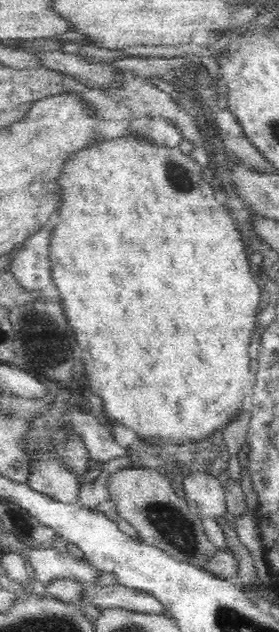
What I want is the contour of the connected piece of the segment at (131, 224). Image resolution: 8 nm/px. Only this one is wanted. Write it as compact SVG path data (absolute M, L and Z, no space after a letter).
M127 132L120 134L119 138L105 138L99 137L95 142L91 142L85 145L85 148L81 150L73 151L69 154L69 158L65 160L65 174L57 176L59 178L59 206L56 206L57 210L53 212L52 224L55 228L52 230L51 238L48 241L48 262L51 267L51 280L52 287L59 290L61 294L61 300L63 300L63 312L64 316L74 330L74 337L76 338L77 345L82 348L82 360L84 362L87 380L93 394L98 395L103 400L103 410L101 415L106 419L113 420L113 422L119 422L123 424L126 428L131 428L136 431L137 436L141 440L146 439L157 439L165 445L182 445L189 444L196 440L199 442L201 438L199 436L206 437L209 433L212 433L215 428L221 428L223 424L227 424L235 412L245 412L247 409L243 405L243 400L247 396L247 389L252 387L254 383L254 377L250 376L250 358L248 355L248 348L250 347L250 342L252 339L252 334L254 328L256 327L256 312L259 308L260 302L260 288L258 284L253 280L252 272L250 271L248 260L246 257L246 252L243 243L240 238L240 233L238 232L237 222L230 211L225 206L221 206L215 198L214 192L218 189L215 184L204 182L201 178L203 174L203 168L193 158L191 155L181 152L179 146L167 146L155 143L155 141L149 140L147 137L143 137L137 134L129 134Z

